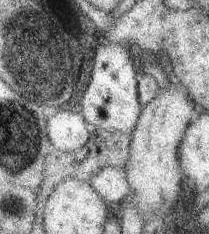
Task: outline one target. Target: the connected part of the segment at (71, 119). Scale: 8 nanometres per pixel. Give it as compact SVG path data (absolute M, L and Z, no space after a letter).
M78 109L57 112L49 119L49 135L55 149L71 152L87 145L92 127Z

